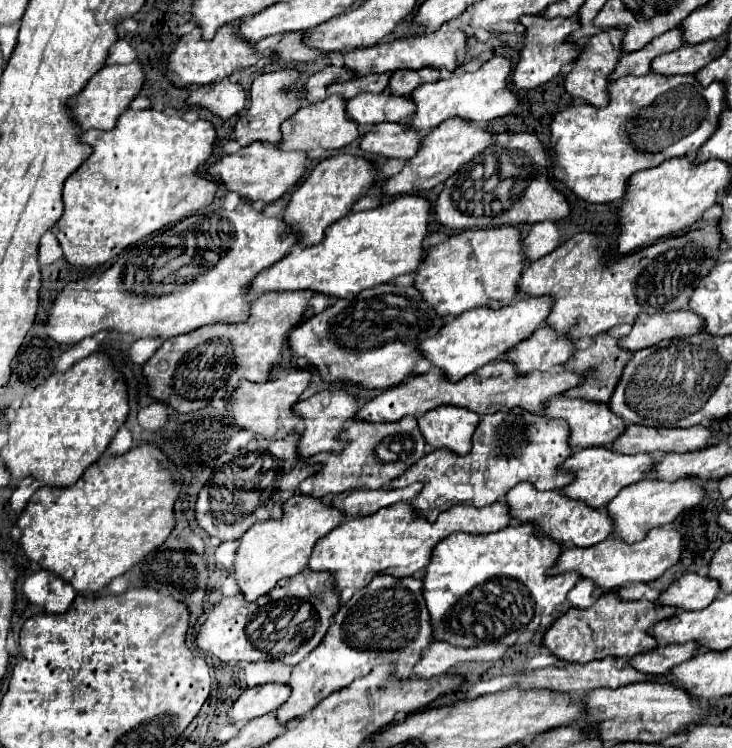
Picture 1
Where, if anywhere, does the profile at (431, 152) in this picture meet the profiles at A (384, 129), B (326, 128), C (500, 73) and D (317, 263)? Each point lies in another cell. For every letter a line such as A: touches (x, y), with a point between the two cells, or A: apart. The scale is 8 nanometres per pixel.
A: touches (418, 148)
B: apart
C: touches (444, 120)
D: touches (405, 194)

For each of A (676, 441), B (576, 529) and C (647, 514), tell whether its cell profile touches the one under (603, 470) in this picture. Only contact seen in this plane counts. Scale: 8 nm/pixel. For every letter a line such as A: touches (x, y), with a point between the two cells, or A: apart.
A: touches (631, 453)
B: touches (580, 501)
C: touches (626, 486)

